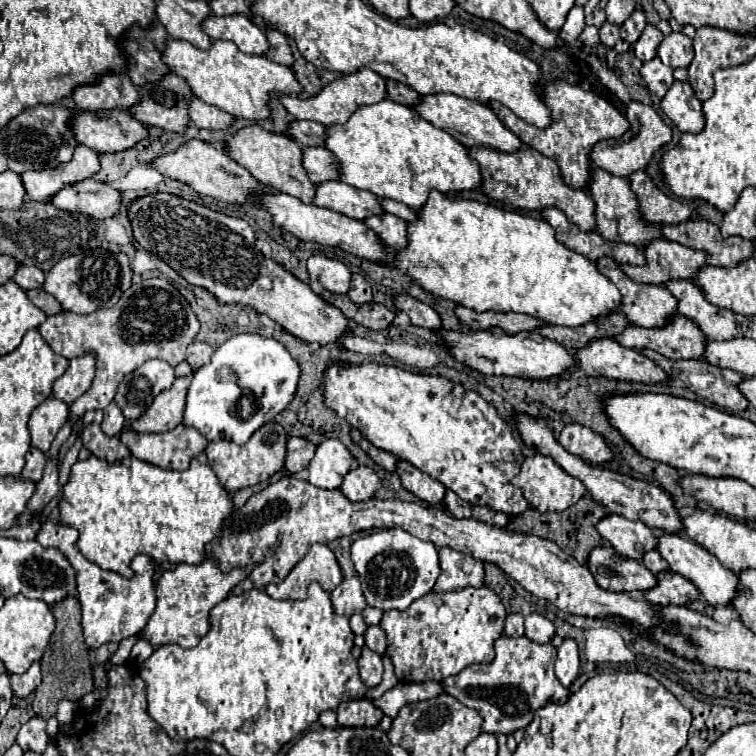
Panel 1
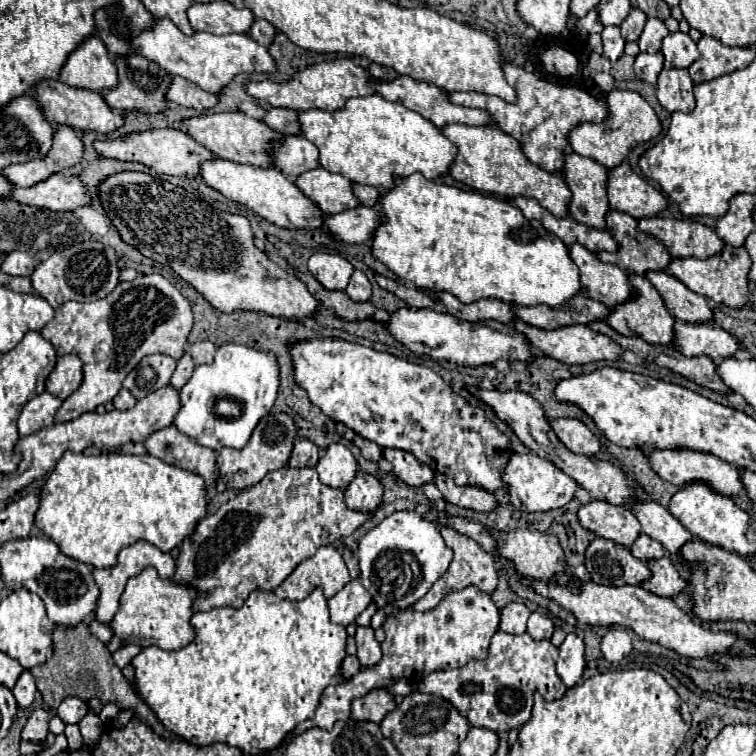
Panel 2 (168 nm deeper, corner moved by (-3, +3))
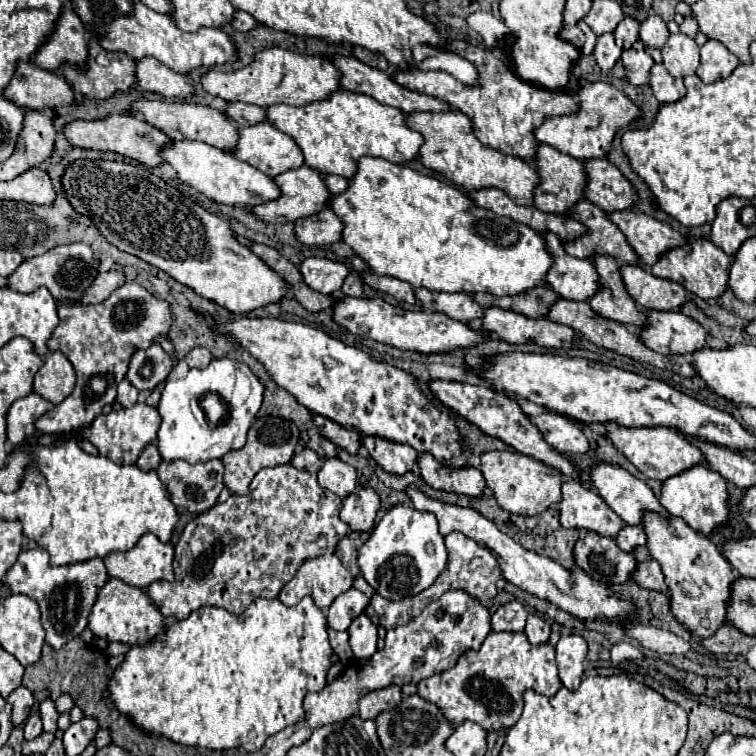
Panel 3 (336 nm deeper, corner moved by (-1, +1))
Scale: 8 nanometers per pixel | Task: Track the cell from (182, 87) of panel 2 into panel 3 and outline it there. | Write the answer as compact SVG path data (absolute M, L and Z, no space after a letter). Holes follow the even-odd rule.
M152 56L136 60L136 84L142 90L158 92L164 98L188 98L192 94L192 86L186 78Z

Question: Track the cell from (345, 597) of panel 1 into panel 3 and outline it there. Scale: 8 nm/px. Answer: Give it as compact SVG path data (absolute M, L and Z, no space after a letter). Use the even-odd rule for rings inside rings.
M350 588L332 602L328 610L328 626L334 630L348 630L352 620L360 616L366 606L368 606L368 596L356 588Z

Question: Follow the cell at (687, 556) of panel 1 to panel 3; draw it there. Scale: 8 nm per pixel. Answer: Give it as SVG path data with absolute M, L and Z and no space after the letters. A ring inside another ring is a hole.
M596 462L592 466L592 472L590 472L590 482L592 486L596 488L596 492L604 498L604 502L626 522L626 524L632 524L632 526L640 526L642 524L642 512L644 510L654 510L662 516L670 516L666 512L666 508L658 502L658 498L654 496L654 492L638 478L634 478L630 472L622 470L622 466L618 464L612 464L612 462Z

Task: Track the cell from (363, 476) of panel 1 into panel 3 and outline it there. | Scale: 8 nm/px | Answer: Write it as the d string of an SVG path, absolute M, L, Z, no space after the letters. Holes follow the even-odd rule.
M360 488L358 492L350 494L342 502L340 518L354 532L368 532L376 524L378 510L380 510L380 498L378 498L378 494L372 488Z

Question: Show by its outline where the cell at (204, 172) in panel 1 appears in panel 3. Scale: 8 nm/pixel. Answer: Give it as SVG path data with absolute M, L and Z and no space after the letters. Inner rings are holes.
M110 114L102 120L74 120L64 126L64 136L72 146L102 150L102 152L118 152L126 158L138 160L140 164L144 164L148 168L154 168L164 162L160 158L158 150L160 150L160 146L170 142L170 138L162 130L158 130L158 128L150 126L148 122L144 122L142 118L130 116L130 114Z

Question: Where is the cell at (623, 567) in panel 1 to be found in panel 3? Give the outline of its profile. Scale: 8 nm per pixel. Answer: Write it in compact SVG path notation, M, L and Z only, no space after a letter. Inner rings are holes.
M592 530L576 540L574 560L590 578L602 584L622 584L636 568L634 556L620 550L614 538L600 536Z

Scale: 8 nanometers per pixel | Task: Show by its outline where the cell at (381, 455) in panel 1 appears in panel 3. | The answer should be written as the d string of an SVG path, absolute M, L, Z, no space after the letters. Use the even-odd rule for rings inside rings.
M326 420L326 424L320 428L320 434L334 442L338 448L346 450L348 454L356 454L360 448L360 432L344 428L332 420Z

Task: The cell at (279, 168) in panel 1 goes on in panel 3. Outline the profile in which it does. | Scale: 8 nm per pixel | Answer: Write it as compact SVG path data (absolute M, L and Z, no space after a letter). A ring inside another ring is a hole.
M138 98L136 102L132 102L132 110L138 110L148 124L156 126L172 140L200 140L224 152L232 152L236 148L238 128L220 110L184 100L146 100L146 98Z

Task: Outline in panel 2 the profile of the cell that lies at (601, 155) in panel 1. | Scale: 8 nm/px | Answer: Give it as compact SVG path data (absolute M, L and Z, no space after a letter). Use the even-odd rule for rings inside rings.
M612 90L606 96L608 102L608 110L610 114L622 114L624 118L618 122L602 122L602 124L590 124L584 122L578 128L574 128L570 132L570 146L576 154L586 156L596 160L598 164L606 166L606 168L616 168L620 166L632 148L636 148L638 144L644 144L652 138L656 138L662 132L662 124L654 112L654 108L638 94L638 92L628 92L628 90Z

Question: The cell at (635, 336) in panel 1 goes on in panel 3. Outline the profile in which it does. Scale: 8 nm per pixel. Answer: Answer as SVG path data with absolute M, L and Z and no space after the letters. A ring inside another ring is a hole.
M594 254L592 262L598 270L598 282L602 282L602 290L590 298L590 308L608 320L628 326L642 326L646 322L646 314L644 310L636 308L636 302L626 292L618 272L618 260L606 254Z

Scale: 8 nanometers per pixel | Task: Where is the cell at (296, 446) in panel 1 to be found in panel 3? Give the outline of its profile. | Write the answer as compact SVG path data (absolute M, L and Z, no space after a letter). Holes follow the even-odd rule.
M304 448L304 450L296 452L296 456L292 458L292 466L298 468L298 470L306 470L310 474L316 474L320 470L320 466L322 466L322 460L318 458L316 452Z

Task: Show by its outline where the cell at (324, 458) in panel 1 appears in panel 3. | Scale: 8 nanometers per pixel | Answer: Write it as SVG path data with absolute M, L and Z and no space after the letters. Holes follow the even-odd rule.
M330 458L318 472L318 484L340 498L346 498L356 490L356 470L340 458Z

